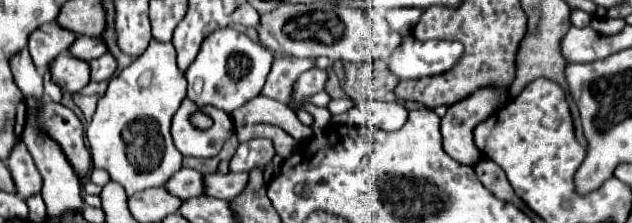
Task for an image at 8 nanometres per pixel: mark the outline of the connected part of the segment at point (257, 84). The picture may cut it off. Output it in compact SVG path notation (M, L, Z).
M231 27L217 29L211 37L207 37L207 41L203 41L195 61L185 71L189 83L187 97L199 107L213 105L225 113L231 113L261 93L265 77L271 69L271 55L273 53L269 49Z

